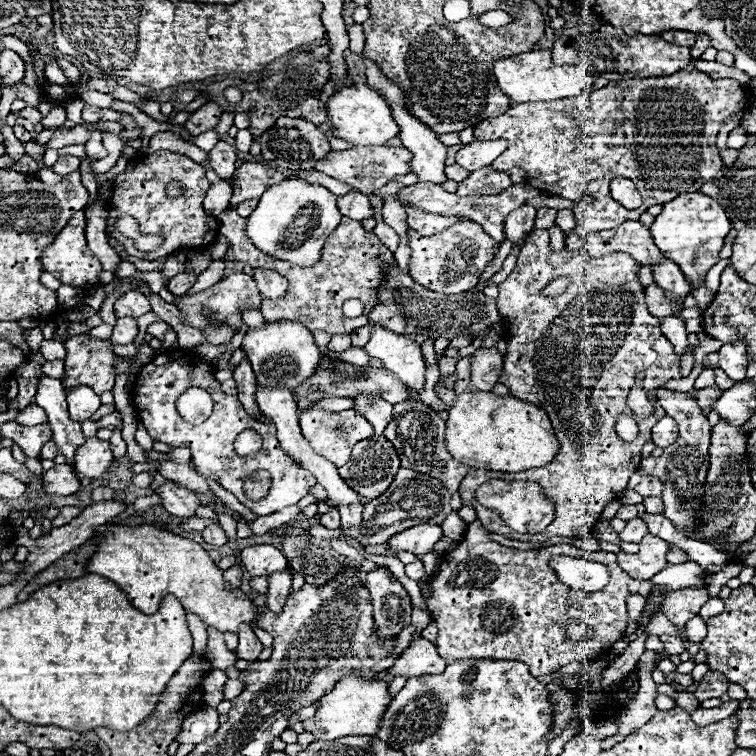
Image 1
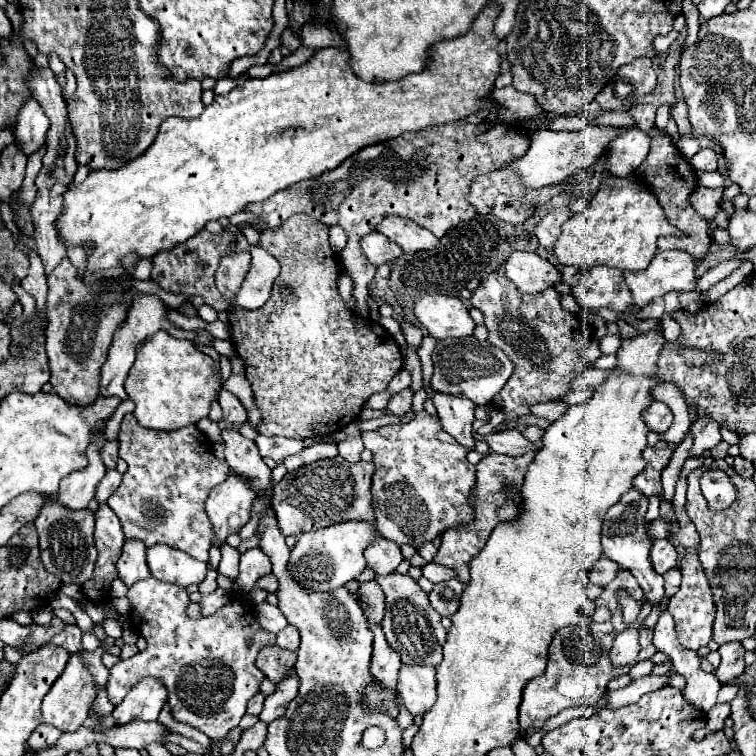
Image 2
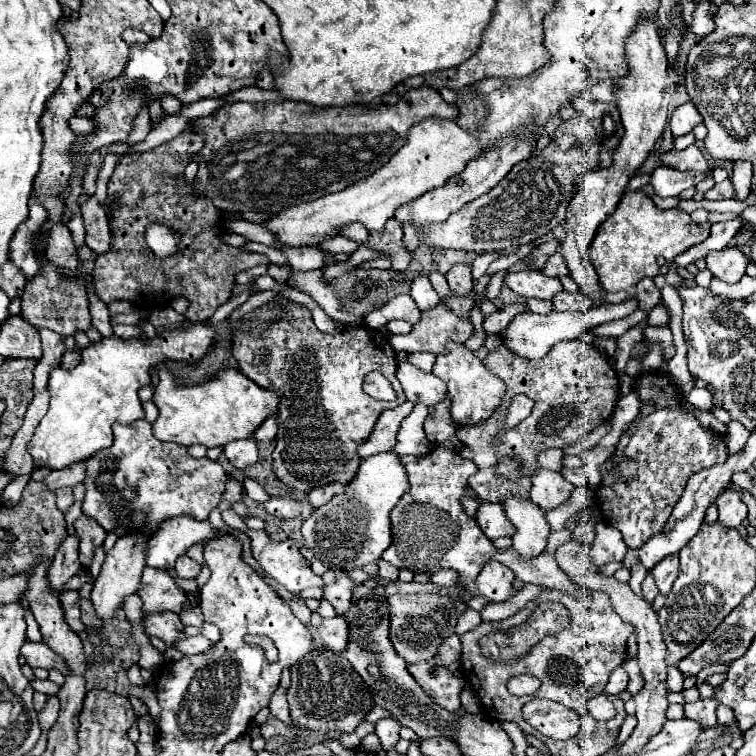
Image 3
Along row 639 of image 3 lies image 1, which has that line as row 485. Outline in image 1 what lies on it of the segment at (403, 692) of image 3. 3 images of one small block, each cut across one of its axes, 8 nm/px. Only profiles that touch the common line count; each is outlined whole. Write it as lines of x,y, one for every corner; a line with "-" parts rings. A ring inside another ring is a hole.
370,436
354,446
348,464
340,468
340,476
352,490
372,500
390,486
398,468
400,460
390,440

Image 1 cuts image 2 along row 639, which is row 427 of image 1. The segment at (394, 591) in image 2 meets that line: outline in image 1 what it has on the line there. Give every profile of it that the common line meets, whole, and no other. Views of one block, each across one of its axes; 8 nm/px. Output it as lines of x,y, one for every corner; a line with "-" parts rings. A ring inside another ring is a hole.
406,400
406,402
394,404
394,416
384,430
384,436
398,450
398,456
404,468
430,474
432,478
438,478
440,482
444,482
450,492
456,492
470,468
462,466
448,454
444,444
444,432
446,432
446,422
432,408
416,400

